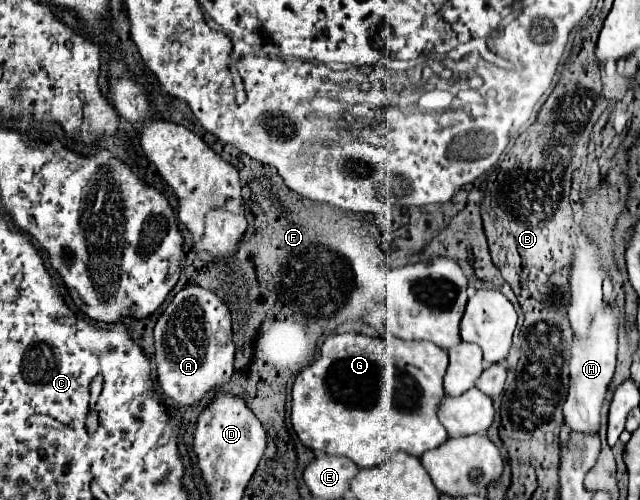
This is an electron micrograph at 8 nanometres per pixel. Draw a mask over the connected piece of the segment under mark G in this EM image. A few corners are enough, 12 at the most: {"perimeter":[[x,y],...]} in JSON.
{"perimeter":[[329,336],[293,384],[309,450],[359,468],[447,442],[447,352]]}

